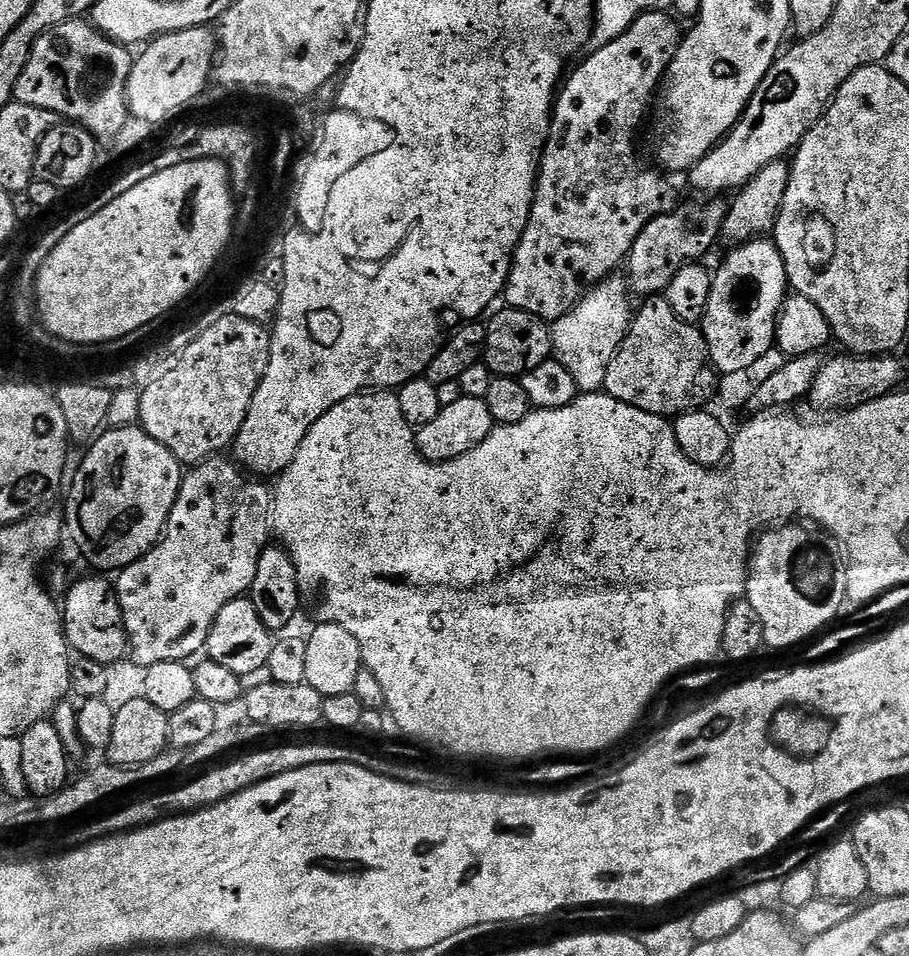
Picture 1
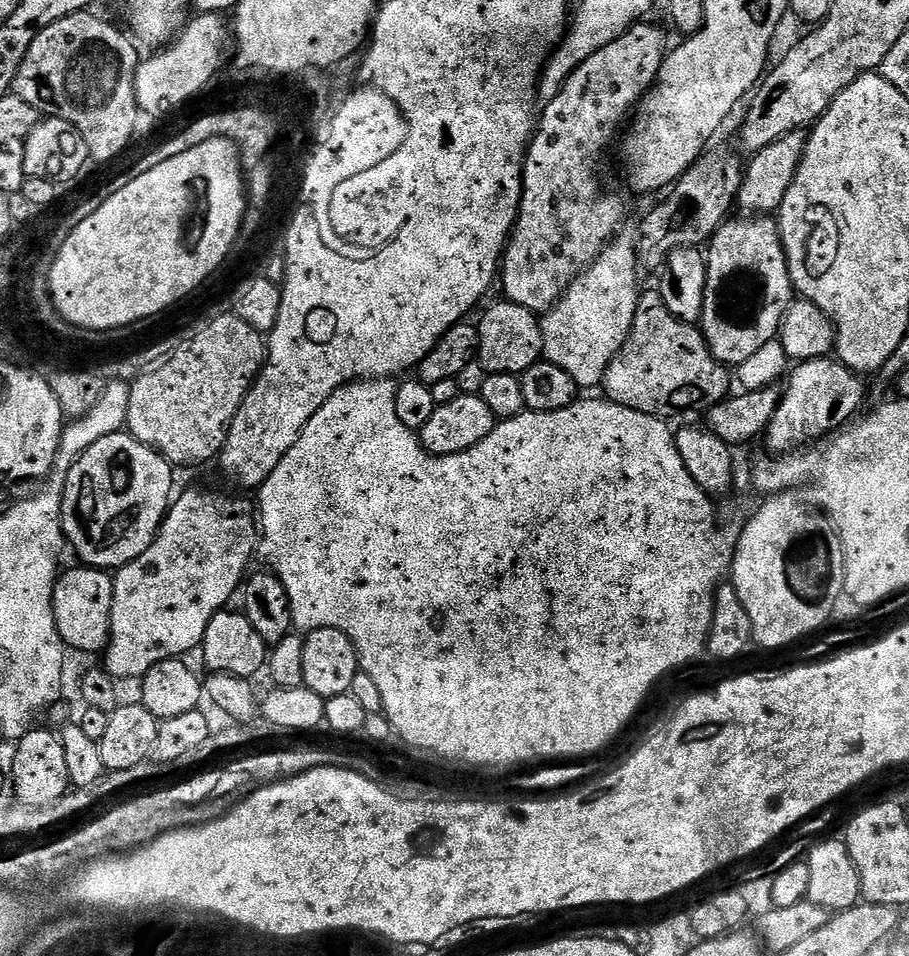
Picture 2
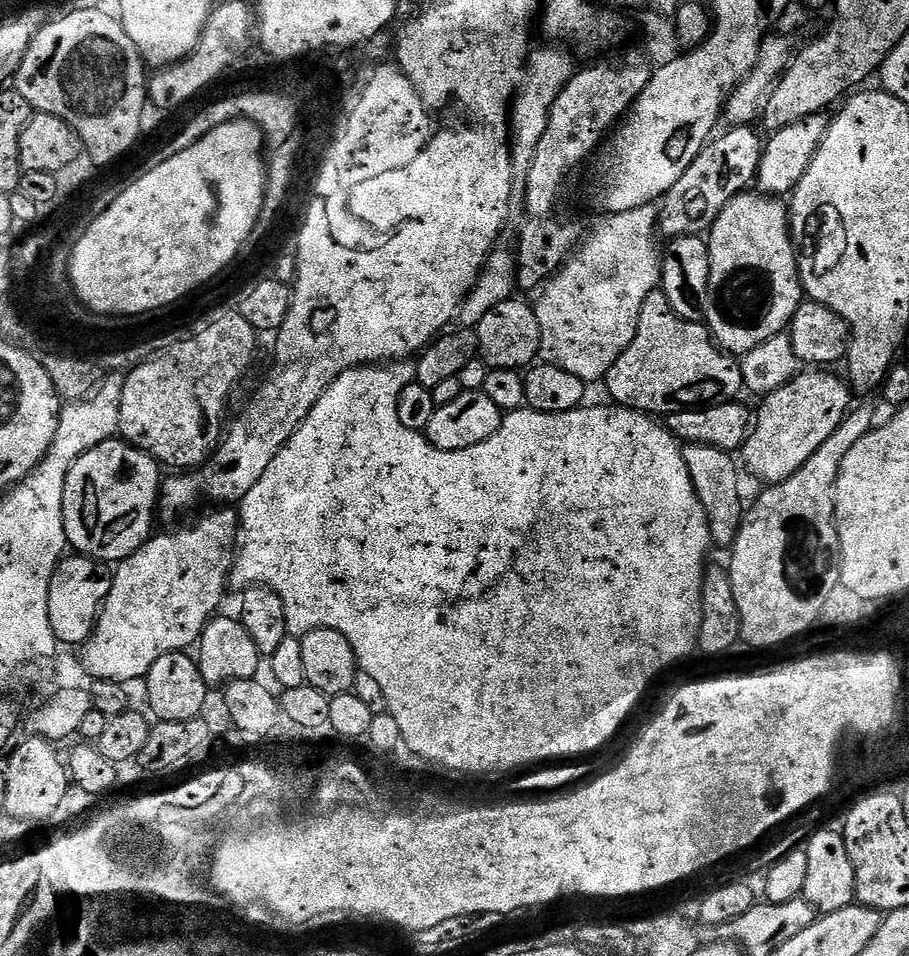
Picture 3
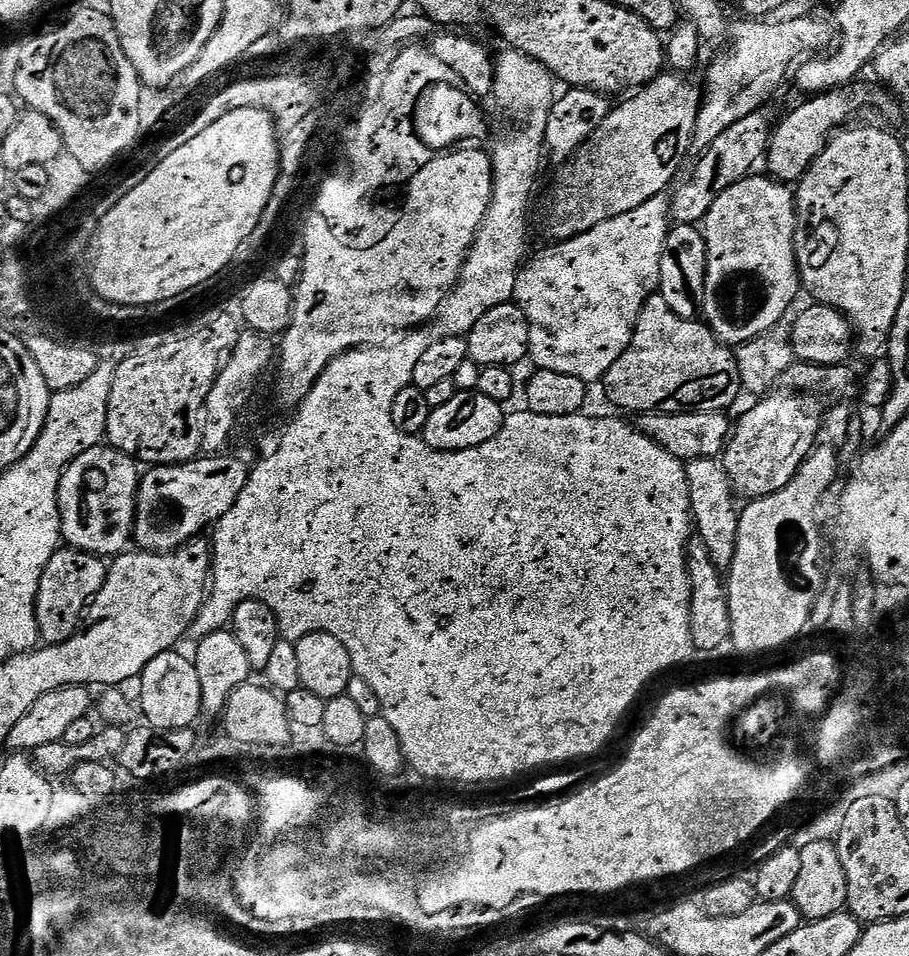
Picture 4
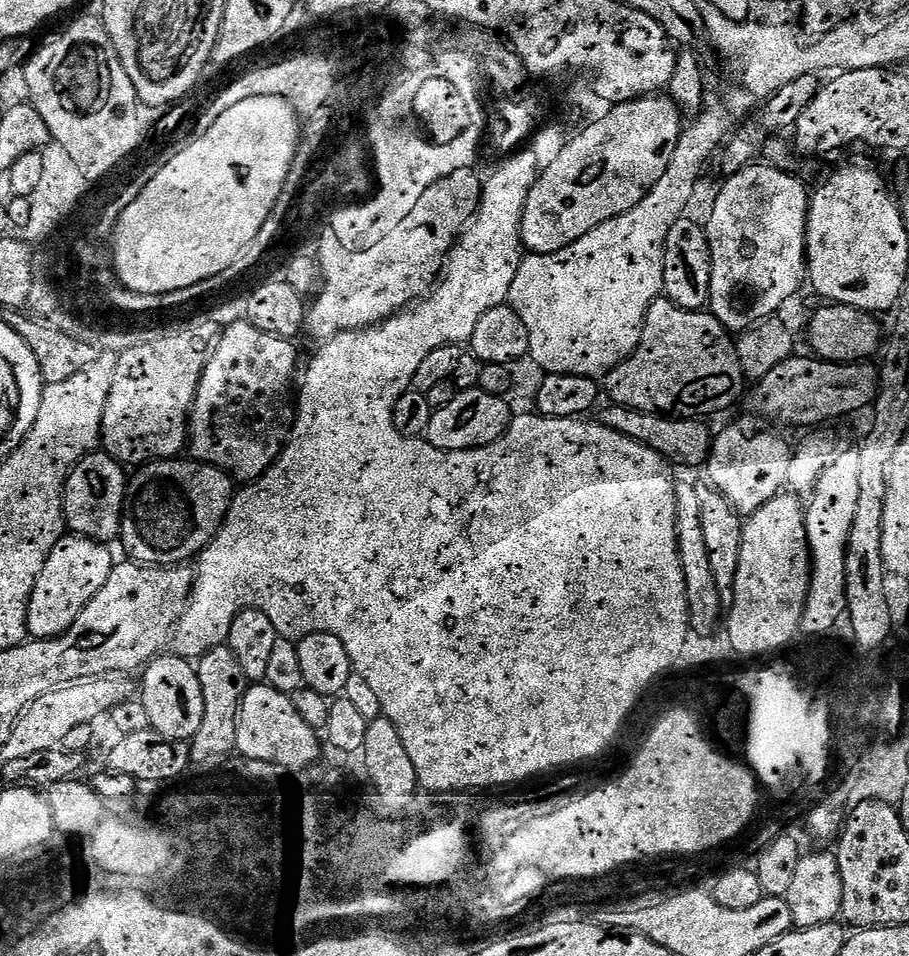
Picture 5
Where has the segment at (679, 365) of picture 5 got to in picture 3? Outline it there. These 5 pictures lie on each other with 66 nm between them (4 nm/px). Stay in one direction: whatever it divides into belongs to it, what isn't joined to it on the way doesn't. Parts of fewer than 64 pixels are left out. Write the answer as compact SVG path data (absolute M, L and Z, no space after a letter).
M663 290L652 292L642 302L642 314L638 314L638 330L634 342L614 362L606 377L608 392L622 408L633 408L636 412L647 412L656 418L664 418L674 412L683 412L709 404L726 404L737 399L745 387L739 363L729 353L713 343L712 334L703 323L684 320L676 315L668 304Z

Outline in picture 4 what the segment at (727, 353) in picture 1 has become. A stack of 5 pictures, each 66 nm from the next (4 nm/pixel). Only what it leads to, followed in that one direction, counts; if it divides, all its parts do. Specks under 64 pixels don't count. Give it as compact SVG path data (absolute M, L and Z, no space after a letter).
M753 174L730 186L716 197L702 221L708 247L706 298L703 319L722 343L739 346L777 327L792 308L796 295L802 292L800 265L796 262L798 235L798 200L787 183L771 175Z

